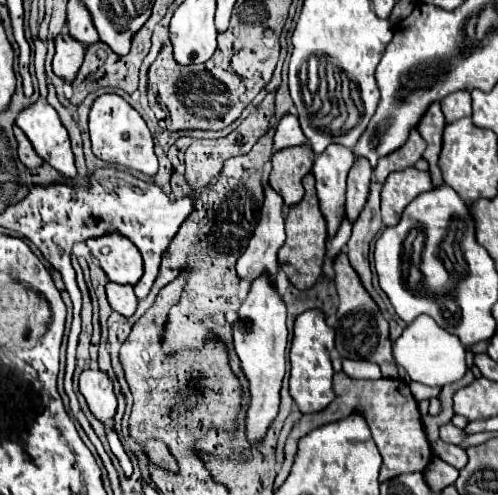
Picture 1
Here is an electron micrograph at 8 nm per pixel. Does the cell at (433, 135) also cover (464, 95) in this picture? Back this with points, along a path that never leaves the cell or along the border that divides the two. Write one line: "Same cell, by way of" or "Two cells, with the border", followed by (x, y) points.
Two cells, with the border (439, 101), (447, 123)

